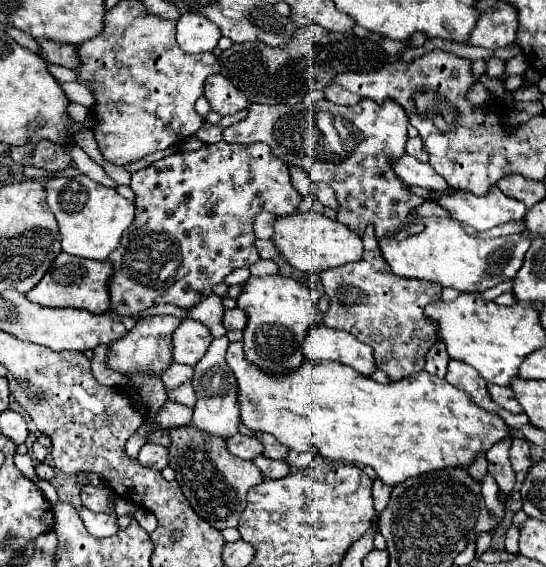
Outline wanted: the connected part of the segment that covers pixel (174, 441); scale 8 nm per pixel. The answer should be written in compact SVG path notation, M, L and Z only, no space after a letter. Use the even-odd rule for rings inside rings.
M192 424L172 426L162 432L170 436L168 462L174 468L176 482L182 486L182 492L194 512L218 530L238 526L240 514L246 508L246 492L264 480L256 464L250 460L234 458L230 452L226 452L224 438L214 438L214 434L202 434L202 430L194 428Z

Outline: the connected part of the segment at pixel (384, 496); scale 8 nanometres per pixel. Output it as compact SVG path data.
M374 480L374 510L376 510L376 518L372 520L372 524L376 522L374 532L378 532L378 518L380 518L380 512L384 510L384 506L386 506L388 500L390 500L390 492L392 492L390 486Z

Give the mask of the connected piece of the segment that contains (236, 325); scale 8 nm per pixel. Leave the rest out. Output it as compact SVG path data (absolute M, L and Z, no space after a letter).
M232 308L224 312L224 328L226 330L244 330L248 322L248 316L240 308Z

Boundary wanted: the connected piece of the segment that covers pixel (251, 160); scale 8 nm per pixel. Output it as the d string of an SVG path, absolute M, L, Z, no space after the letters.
M204 144L194 152L176 152L132 174L130 188L136 194L136 220L126 230L120 246L110 254L114 278L110 280L110 302L120 316L138 316L154 304L192 308L212 296L212 288L236 268L250 268L260 260L256 252L254 220L260 212L290 216L302 198L292 188L288 166L270 154L266 144Z

